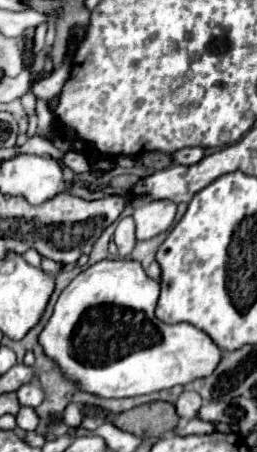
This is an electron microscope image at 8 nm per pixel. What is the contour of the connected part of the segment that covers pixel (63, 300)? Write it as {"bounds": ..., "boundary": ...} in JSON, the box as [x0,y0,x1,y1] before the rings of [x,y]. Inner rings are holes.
{"bounds":[38,260,220,398],"boundary":[[[102,260],[90,268],[86,268],[84,272],[80,272],[66,288],[64,292],[60,294],[60,298],[56,300],[56,306],[54,306],[54,312],[50,316],[50,320],[46,322],[44,330],[40,332],[38,336],[38,342],[44,350],[44,356],[48,356],[58,368],[60,368],[60,374],[70,380],[72,384],[76,384],[78,390],[82,392],[88,392],[88,394],[96,394],[100,398],[130,398],[130,396],[142,396],[142,394],[152,394],[156,390],[164,390],[164,388],[172,388],[172,386],[186,386],[190,382],[194,382],[196,378],[204,378],[204,376],[210,376],[218,364],[218,358],[220,358],[220,350],[218,346],[214,346],[214,342],[210,342],[210,338],[206,338],[206,334],[202,334],[202,330],[190,326],[190,324],[164,324],[162,320],[158,320],[154,316],[154,308],[156,308],[156,302],[158,302],[158,296],[160,296],[160,282],[152,280],[146,276],[144,268],[138,264],[138,262],[132,262],[132,260]]]}

